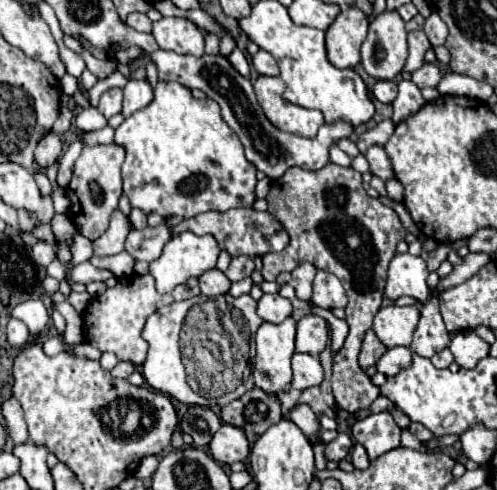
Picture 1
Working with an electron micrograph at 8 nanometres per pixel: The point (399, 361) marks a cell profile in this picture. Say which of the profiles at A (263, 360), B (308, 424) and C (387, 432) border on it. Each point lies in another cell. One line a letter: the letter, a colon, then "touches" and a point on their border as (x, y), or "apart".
A: apart
B: apart
C: apart

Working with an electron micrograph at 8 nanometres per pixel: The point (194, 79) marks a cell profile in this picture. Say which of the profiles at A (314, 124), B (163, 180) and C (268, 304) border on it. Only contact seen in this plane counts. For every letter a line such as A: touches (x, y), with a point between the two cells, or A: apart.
A: touches (276, 126)
B: touches (233, 132)
C: apart

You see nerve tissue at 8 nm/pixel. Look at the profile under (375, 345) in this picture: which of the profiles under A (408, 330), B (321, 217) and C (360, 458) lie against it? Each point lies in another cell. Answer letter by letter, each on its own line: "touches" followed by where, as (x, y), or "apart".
A: touches (378, 338)
B: touches (360, 350)
C: apart

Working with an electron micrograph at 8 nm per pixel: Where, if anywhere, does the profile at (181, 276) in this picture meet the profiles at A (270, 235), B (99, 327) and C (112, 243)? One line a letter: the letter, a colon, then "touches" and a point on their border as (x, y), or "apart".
A: touches (201, 235)
B: touches (173, 289)
C: apart

